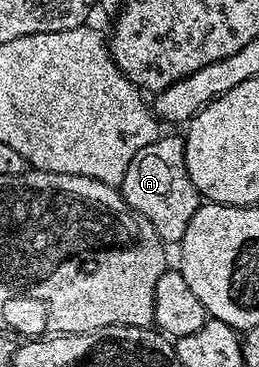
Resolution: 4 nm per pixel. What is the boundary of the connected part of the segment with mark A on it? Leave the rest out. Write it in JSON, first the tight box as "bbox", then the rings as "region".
{"bbox":[118,136,202,244],"region":[[[161,136],[155,142],[146,144],[146,148],[130,160],[118,189],[127,206],[145,218],[165,244],[180,243],[186,224],[190,224],[194,212],[202,205],[200,193],[194,188],[184,167],[184,139],[180,136]]]}

